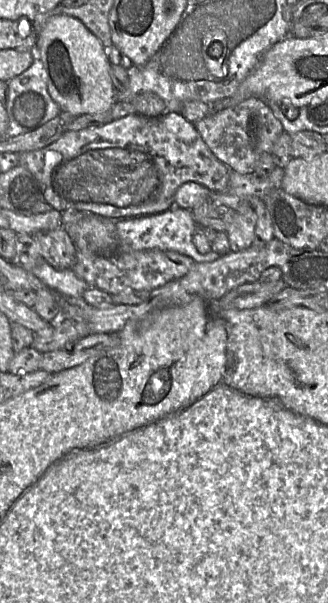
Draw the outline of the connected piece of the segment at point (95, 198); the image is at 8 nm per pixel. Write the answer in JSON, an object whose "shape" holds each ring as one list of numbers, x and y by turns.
{"shape":[[166,111,165,113,154,117,134,113,103,125,92,125,81,130,65,132,58,140,44,148,20,153,18,165,28,169,36,177,40,184,45,201,61,213,67,208,74,208,79,211,110,217,132,217,164,212,175,205,174,196,176,191,182,184,189,181,199,183,211,192,224,193,228,190,231,172,231,169,218,160,210,151,194,125,181,113,175,111]]}

